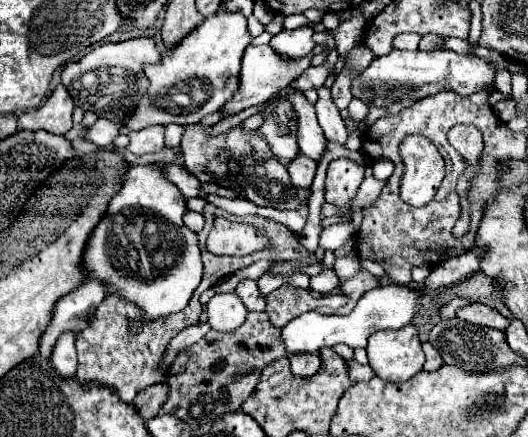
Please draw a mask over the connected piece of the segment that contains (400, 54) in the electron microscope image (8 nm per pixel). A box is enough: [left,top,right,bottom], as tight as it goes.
[351,49,497,125]

